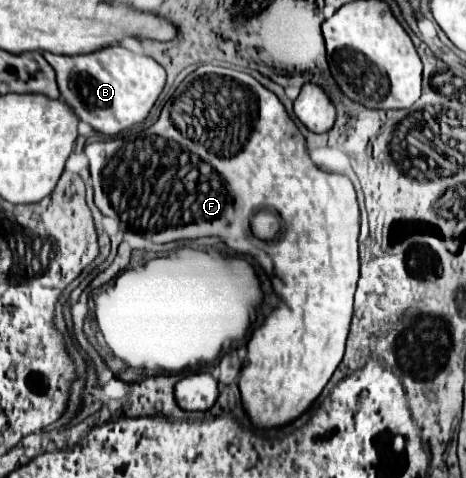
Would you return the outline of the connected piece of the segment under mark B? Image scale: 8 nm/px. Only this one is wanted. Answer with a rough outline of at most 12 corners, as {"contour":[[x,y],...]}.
{"contour":[[120,45],[44,53],[64,103],[104,135],[144,121],[166,81]]}

